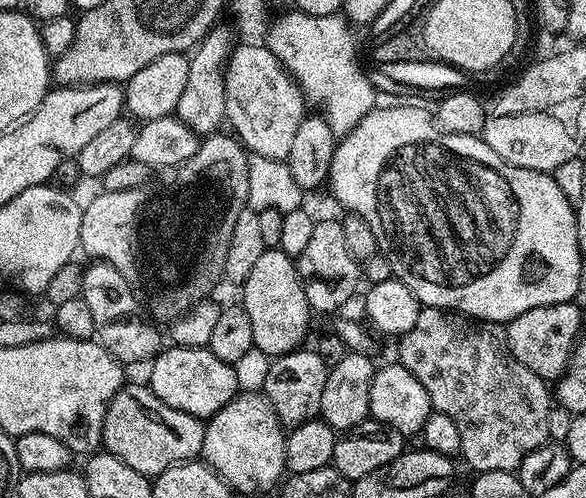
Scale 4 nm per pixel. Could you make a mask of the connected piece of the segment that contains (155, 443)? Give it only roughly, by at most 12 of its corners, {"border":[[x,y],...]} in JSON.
{"border":[[125,384],[100,440],[134,472],[199,459],[205,423]]}

